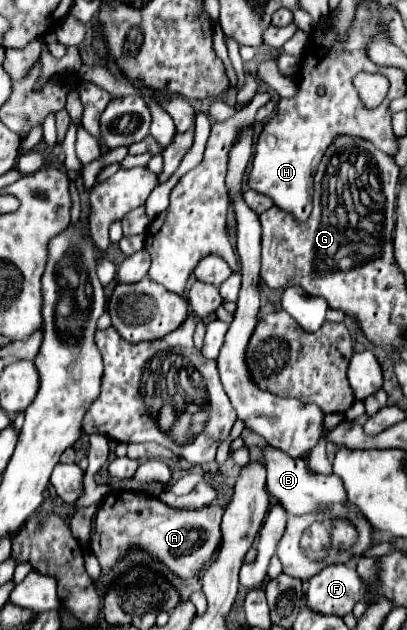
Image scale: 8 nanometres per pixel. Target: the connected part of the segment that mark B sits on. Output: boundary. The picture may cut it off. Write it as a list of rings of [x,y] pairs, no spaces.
[[[268,446],[264,450],[264,464],[268,470],[268,480],[266,480],[266,488],[268,492],[274,496],[274,500],[282,502],[282,506],[286,508],[288,514],[310,514],[314,510],[326,510],[332,504],[348,504],[346,498],[346,490],[342,486],[342,480],[336,474],[314,474],[308,470],[304,460],[294,460],[290,456],[286,456],[284,452]]]

